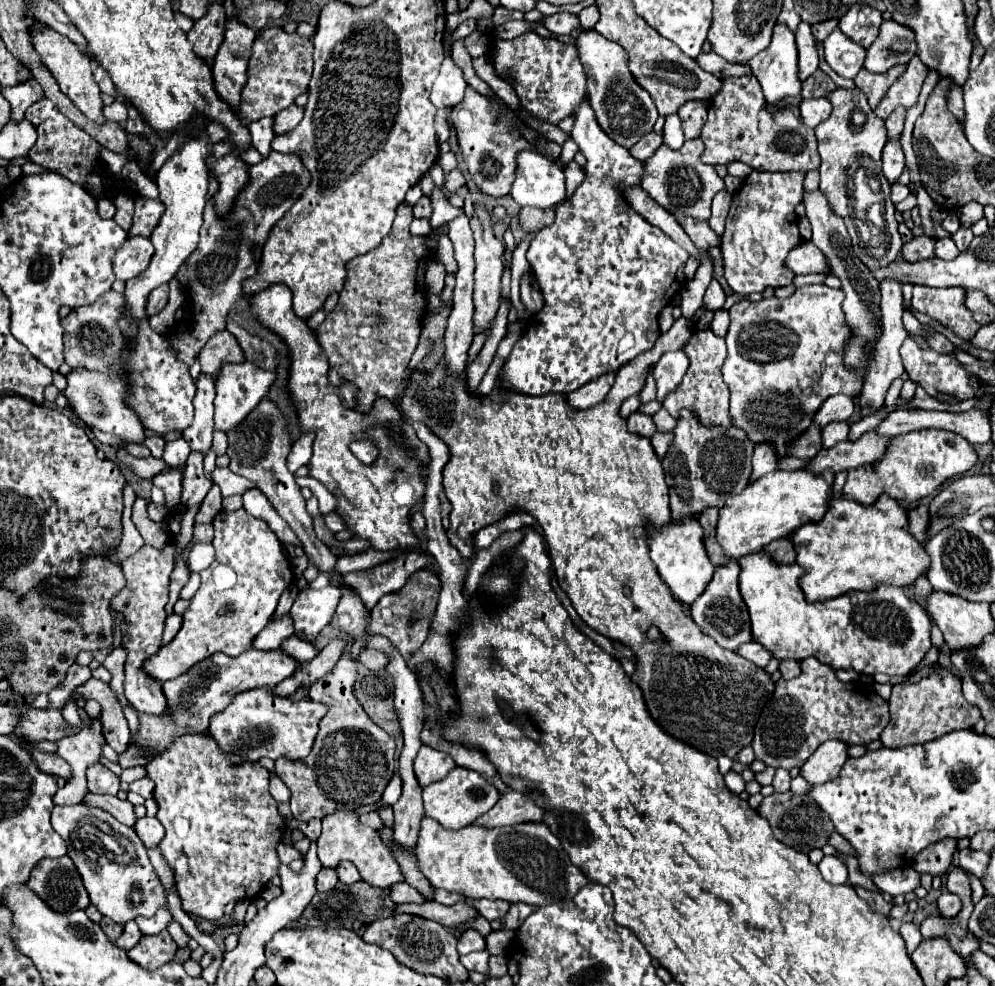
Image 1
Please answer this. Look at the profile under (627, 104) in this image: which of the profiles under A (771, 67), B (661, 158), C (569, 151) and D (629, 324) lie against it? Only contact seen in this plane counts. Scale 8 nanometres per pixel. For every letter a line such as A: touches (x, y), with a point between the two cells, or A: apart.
A: apart
B: apart
C: apart
D: touches (603, 129)

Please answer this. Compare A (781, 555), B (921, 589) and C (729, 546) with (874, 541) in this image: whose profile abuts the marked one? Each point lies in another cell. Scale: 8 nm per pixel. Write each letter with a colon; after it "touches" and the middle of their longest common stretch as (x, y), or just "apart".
A: touches (793, 548)
B: touches (917, 577)
C: touches (811, 520)

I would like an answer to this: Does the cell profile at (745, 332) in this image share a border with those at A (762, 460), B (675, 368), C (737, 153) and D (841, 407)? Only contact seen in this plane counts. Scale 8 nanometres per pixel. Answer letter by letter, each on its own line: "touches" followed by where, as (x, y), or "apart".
A: touches (772, 445)
B: apart
C: apart
D: touches (827, 398)

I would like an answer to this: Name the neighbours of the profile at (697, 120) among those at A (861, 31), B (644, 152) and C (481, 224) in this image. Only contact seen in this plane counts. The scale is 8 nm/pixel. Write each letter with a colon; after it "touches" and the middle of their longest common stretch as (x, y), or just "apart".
A: apart
B: apart
C: apart

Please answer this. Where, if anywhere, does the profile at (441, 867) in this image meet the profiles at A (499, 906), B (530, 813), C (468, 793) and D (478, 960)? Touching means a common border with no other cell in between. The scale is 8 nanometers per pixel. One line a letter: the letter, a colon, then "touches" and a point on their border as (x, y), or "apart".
A: touches (492, 899)
B: touches (505, 825)
C: touches (443, 826)
D: apart

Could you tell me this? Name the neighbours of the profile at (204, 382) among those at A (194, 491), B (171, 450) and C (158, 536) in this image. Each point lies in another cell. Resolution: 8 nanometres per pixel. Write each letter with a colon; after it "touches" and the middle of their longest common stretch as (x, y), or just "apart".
A: touches (197, 452)
B: touches (187, 443)
C: apart

